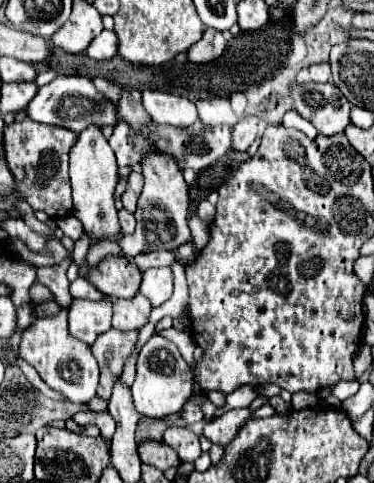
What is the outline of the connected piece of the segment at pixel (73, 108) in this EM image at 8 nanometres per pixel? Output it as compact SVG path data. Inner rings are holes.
M56 76L50 84L38 88L32 102L26 106L26 116L40 124L56 124L70 128L74 132L82 132L88 124L116 124L116 106L110 104L92 84L90 78L84 76Z

